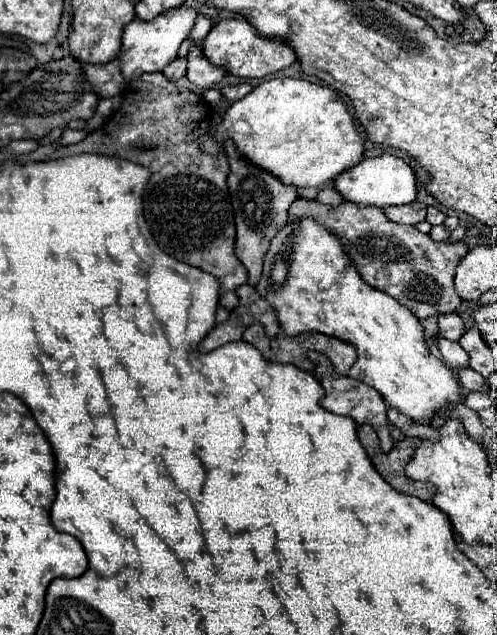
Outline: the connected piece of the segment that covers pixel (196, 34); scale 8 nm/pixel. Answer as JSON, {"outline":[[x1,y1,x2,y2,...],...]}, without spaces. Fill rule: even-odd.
{"outline":[[198,16,196,22,194,22,194,30,188,34,188,40,190,40,190,42,204,40,206,34,210,32,210,28,212,28,212,22,210,22,208,18,204,18,204,16]]}

